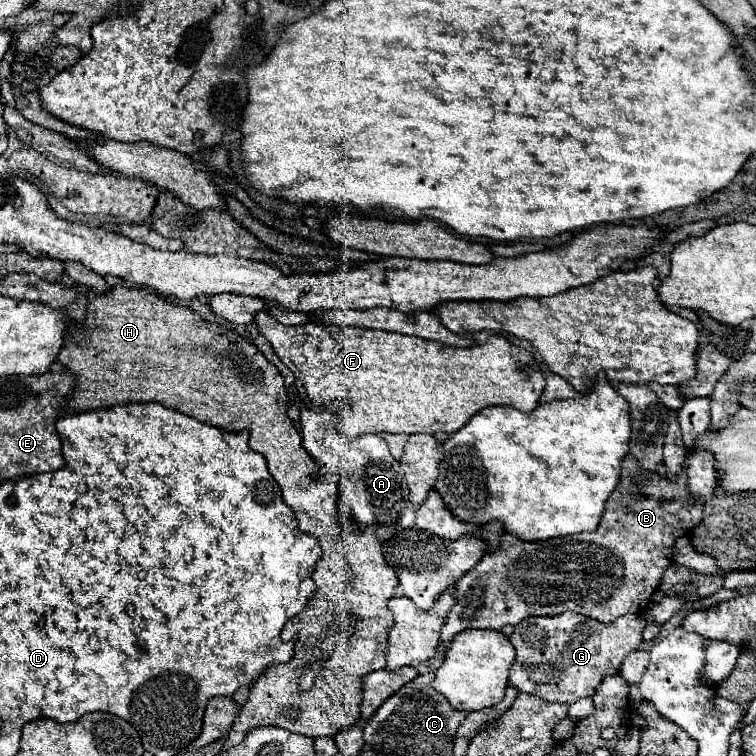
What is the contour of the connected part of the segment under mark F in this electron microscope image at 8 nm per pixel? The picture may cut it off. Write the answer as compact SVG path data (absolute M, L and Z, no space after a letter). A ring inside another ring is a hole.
M258 311L256 313L256 325L260 327L260 333L272 343L272 347L274 347L274 351L276 351L276 355L280 357L280 361L294 373L294 377L296 377L296 387L298 387L298 393L300 393L300 397L306 401L306 405L312 411L330 411L332 412L336 418L336 429L338 429L339 433L350 435L362 435L362 433L406 433L406 435L412 435L412 433L440 433L440 431L444 431L444 433L454 433L454 431L458 431L460 427L464 427L466 423L468 423L468 419L474 415L474 413L478 413L480 409L484 409L484 407L490 407L490 405L512 405L512 407L516 407L516 409L520 409L520 411L532 411L536 405L538 405L538 401L540 401L540 395L542 395L542 391L544 391L544 375L542 375L542 371L538 369L538 365L536 365L536 361L534 361L534 357L532 357L532 353L530 351L526 351L526 349L520 349L520 347L516 347L516 345L512 345L504 335L492 335L490 337L490 343L482 343L482 345L474 345L474 347L466 347L466 349L460 349L460 347L446 347L446 345L442 345L442 343L436 343L436 341L424 341L424 339L420 339L420 337L410 337L410 335L396 335L396 333L386 333L386 331L376 330L376 329L360 329L360 327L346 327L346 325L322 325L322 323L306 323L306 325L282 325L282 323L278 323L272 315L268 315L266 311ZM522 361L534 361L534 375L526 375L524 373L524 363Z

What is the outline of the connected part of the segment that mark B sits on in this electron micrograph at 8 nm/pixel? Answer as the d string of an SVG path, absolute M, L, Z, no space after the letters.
M626 455L622 467L622 481L606 503L604 517L596 531L576 533L568 537L556 537L548 541L522 541L510 533L504 533L496 553L488 553L482 561L468 571L454 587L456 605L452 607L446 623L440 631L440 641L450 643L454 635L464 629L490 629L498 631L504 625L516 625L526 617L558 615L574 611L592 617L602 623L612 623L626 613L640 613L652 599L654 589L660 585L660 577L672 563L672 547L678 537L690 535L690 531L702 521L702 499L692 499L688 493L686 471L680 471L676 479L646 473L636 457Z

